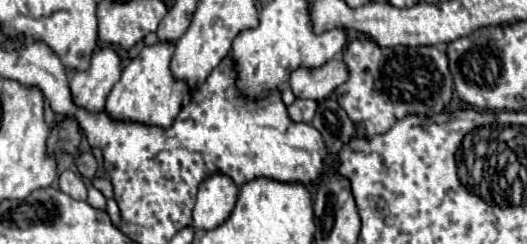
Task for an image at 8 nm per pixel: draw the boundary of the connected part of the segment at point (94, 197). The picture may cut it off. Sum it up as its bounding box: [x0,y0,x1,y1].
[88,184,106,210]

